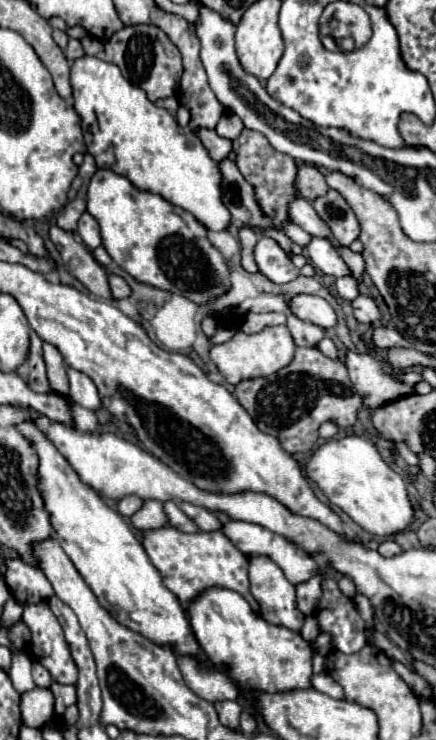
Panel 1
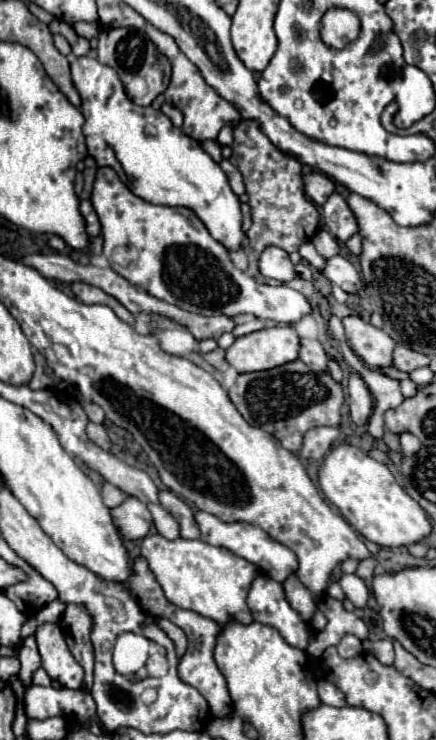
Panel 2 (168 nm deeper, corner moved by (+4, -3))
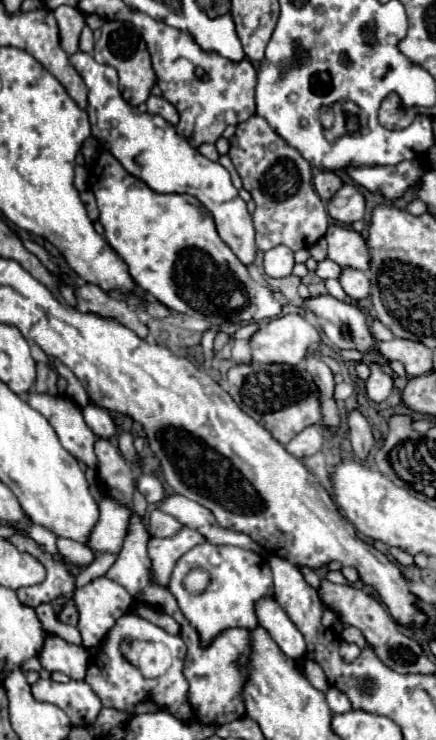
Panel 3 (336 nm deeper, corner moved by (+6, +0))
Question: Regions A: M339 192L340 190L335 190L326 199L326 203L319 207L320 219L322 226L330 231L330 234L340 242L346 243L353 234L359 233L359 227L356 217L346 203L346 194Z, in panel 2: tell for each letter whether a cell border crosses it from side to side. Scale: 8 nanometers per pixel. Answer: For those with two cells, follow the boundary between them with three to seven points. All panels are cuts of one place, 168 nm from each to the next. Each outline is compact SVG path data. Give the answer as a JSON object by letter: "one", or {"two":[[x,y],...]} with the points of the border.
{"A":"one"}

